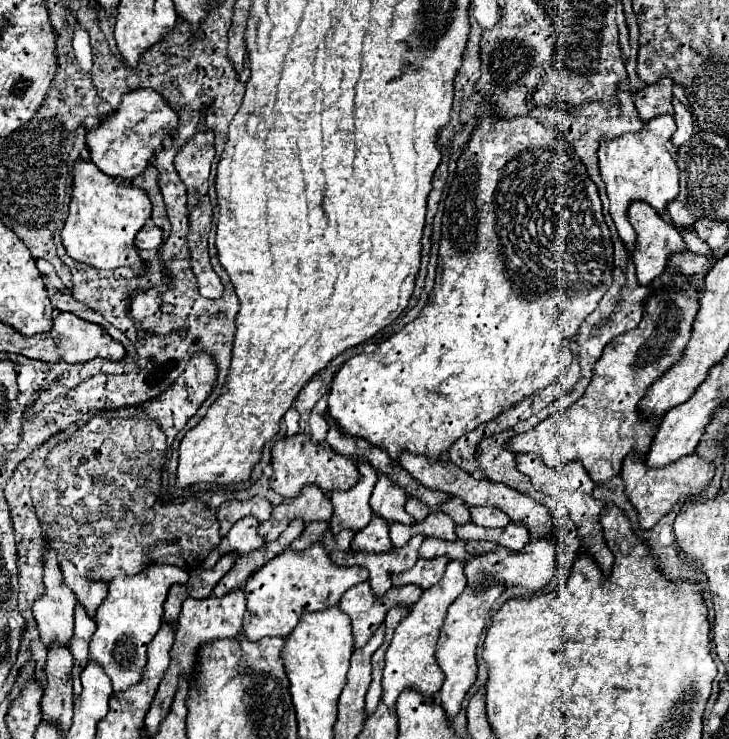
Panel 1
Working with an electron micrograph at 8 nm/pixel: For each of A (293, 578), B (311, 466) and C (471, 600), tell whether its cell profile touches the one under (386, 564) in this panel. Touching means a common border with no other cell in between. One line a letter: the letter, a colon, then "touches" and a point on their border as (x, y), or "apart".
A: touches (349, 566)
B: apart
C: apart

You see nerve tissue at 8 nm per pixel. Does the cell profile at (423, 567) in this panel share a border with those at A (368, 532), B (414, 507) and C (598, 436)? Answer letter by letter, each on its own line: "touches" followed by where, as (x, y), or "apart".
A: apart
B: apart
C: apart

